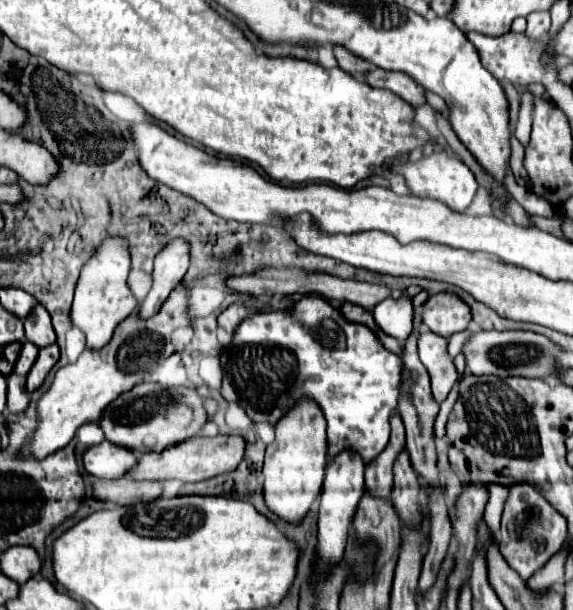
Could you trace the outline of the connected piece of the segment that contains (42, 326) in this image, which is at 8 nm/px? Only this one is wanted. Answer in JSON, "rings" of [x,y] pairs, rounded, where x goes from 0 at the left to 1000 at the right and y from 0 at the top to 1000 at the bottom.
{"rings":[[[66,498],[49,515],[49,521],[42,521],[42,538],[45,538],[45,557],[52,557],[56,564],[66,564],[66,570],[98,561],[98,548],[87,531],[87,518],[73,498]]]}

